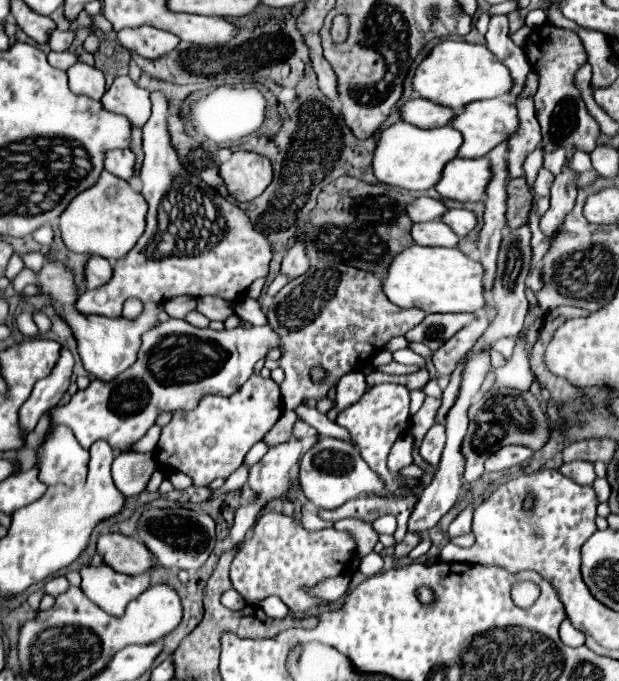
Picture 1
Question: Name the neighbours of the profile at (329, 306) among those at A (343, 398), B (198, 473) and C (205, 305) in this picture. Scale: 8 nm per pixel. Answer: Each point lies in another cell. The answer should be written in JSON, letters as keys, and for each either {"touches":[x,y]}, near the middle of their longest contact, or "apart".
{"A":{"touches":[344,376]},"B":{"touches":[281,397]},"C":"apart"}

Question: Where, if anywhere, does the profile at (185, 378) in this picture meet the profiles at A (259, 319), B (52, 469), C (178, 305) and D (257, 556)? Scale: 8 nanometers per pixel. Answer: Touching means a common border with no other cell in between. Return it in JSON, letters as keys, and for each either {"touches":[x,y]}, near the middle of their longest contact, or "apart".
{"A":{"touches":[260,325]},"B":{"touches":[73,434]},"C":{"touches":[178,318]},"D":"apart"}

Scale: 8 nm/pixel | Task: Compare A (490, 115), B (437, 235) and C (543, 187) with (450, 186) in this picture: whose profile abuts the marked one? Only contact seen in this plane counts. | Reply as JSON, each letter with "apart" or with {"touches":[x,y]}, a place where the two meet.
{"A":{"touches":[469,158]},"B":"apart","C":"apart"}

